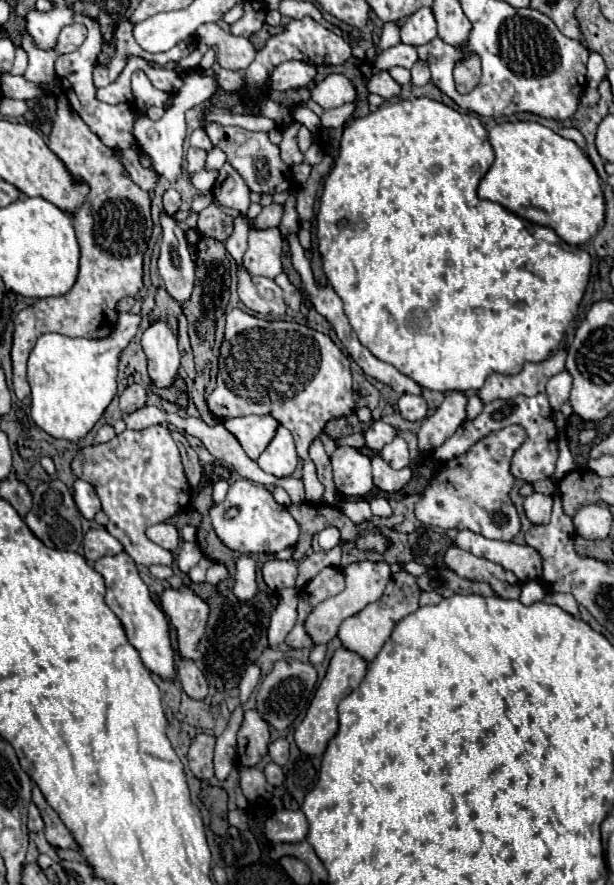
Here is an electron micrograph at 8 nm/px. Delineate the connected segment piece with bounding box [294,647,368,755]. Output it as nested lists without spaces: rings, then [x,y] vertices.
[[[344,647],[336,649],[336,653],[330,659],[326,677],[322,679],[322,683],[318,685],[318,689],[314,693],[314,699],[312,699],[312,703],[308,707],[306,717],[302,719],[302,723],[294,731],[294,741],[300,747],[300,751],[304,751],[308,755],[322,755],[326,751],[326,743],[338,731],[338,711],[336,711],[336,707],[338,707],[340,699],[350,695],[350,691],[354,691],[360,685],[360,681],[366,675],[366,667],[368,667],[366,659],[360,657],[358,653],[354,653],[350,649],[344,649]]]

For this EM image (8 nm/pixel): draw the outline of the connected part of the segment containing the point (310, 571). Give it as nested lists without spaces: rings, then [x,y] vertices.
[[[336,545],[330,551],[316,551],[308,557],[304,557],[298,563],[298,583],[296,587],[304,587],[312,577],[316,577],[324,567],[340,567],[340,555],[342,555],[342,547]]]

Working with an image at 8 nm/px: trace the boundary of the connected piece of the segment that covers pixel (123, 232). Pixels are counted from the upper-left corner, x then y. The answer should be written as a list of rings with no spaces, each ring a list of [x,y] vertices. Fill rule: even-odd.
[[[56,95],[58,103],[58,119],[50,133],[48,147],[64,161],[68,171],[90,185],[90,195],[86,203],[72,213],[72,223],[76,229],[78,245],[80,245],[80,271],[74,287],[58,297],[44,297],[38,303],[22,309],[16,317],[16,331],[14,331],[14,347],[12,347],[12,363],[14,363],[14,393],[18,399],[30,395],[30,387],[26,381],[26,361],[36,343],[36,339],[44,333],[64,333],[66,337],[106,337],[114,329],[116,323],[116,301],[122,297],[134,297],[142,287],[142,255],[146,251],[146,241],[152,233],[152,219],[150,219],[150,195],[134,185],[126,173],[122,171],[122,163],[114,159],[112,149],[108,149],[82,121],[82,117],[70,107],[66,95]]]

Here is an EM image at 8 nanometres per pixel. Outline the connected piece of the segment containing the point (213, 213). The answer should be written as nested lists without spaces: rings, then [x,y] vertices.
[[[216,203],[198,213],[198,231],[216,241],[226,241],[234,231],[234,217],[226,215]]]

